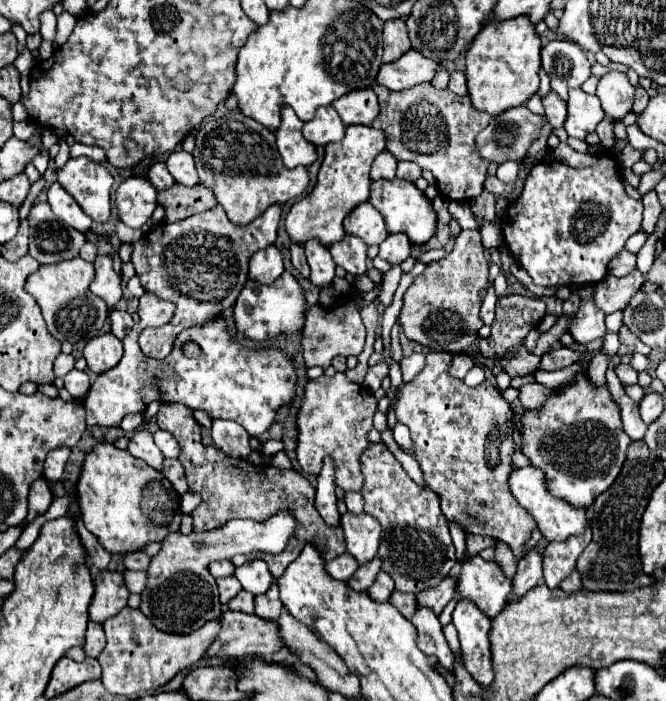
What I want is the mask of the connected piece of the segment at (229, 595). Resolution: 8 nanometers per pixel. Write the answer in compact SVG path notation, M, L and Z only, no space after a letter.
M233 575L231 577L223 577L223 579L217 579L217 587L219 587L221 603L227 603L229 599L233 599L241 591L241 585L239 585L239 581Z

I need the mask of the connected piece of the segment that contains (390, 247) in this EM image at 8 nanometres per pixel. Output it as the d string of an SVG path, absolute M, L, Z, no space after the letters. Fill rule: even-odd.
M405 233L389 235L381 245L379 245L379 257L385 259L391 265L403 263L411 253L411 241Z

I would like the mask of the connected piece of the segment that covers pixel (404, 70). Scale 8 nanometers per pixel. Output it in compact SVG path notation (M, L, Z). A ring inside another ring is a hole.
M411 49L395 63L381 65L377 83L385 85L391 91L403 91L403 89L415 87L419 83L431 81L435 77L437 67L439 67L437 61L431 61L431 59L423 57L419 51Z

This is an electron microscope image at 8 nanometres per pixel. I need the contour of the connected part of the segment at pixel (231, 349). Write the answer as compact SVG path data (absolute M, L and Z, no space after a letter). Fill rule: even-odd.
M143 293L137 313L139 323L127 333L127 337L123 337L123 359L115 369L99 375L87 393L83 405L87 411L89 427L119 427L125 415L141 413L147 409L149 403L159 401L183 403L191 411L205 411L213 421L231 419L239 423L249 435L259 437L273 425L277 409L295 399L297 373L293 367L293 359L279 349L253 349L235 341L229 335L227 323L221 315L215 317L215 321L207 321L207 325L197 325L179 333L169 357L151 359L145 357L139 349L137 337L145 327L159 327L171 321L171 317L175 315L175 303L163 301L153 293ZM189 341L197 343L201 351L195 359L183 353L183 345Z

